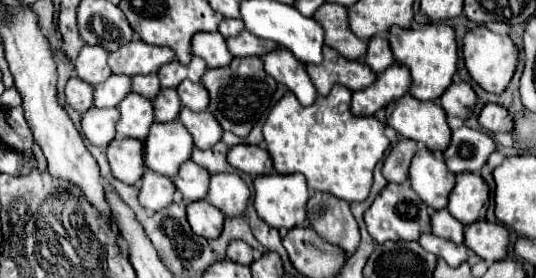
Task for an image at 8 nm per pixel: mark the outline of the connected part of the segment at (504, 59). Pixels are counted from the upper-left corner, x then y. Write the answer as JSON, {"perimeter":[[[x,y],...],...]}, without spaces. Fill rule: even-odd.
{"perimeter":[[[475,27],[463,39],[463,61],[465,61],[465,67],[471,75],[471,79],[477,85],[481,85],[489,93],[499,95],[505,91],[505,87],[509,85],[509,81],[515,73],[515,67],[519,61],[519,49],[509,39],[509,35],[497,35],[497,33],[489,31],[487,27]]]}

